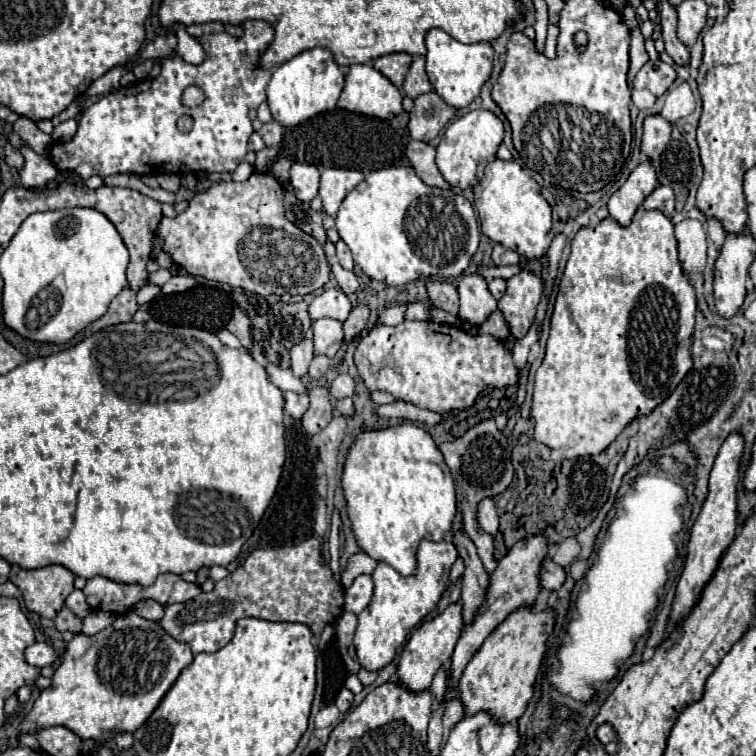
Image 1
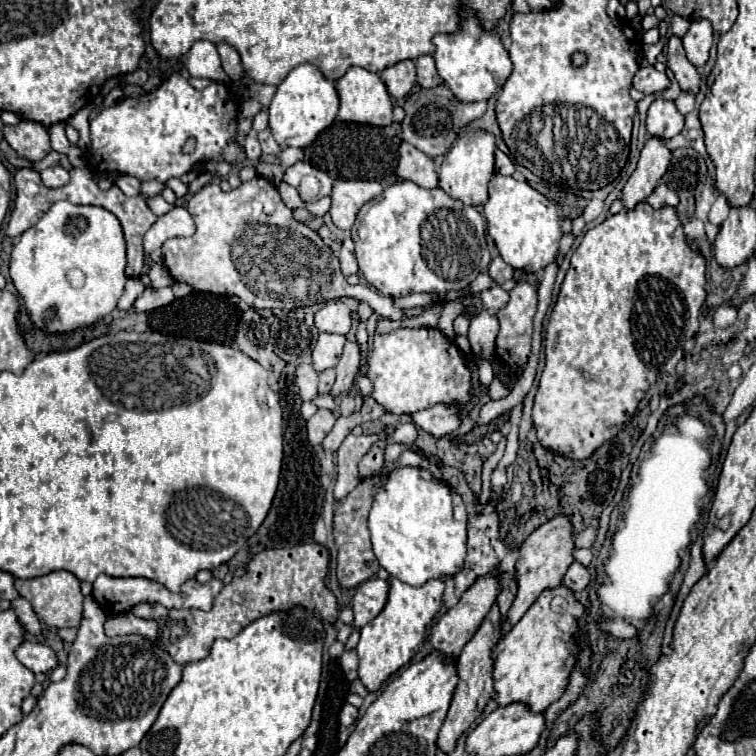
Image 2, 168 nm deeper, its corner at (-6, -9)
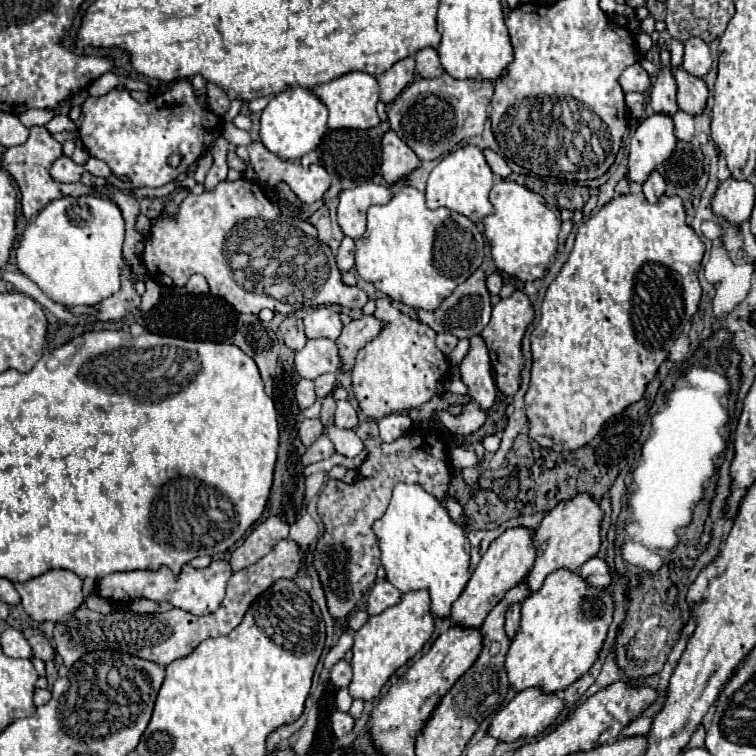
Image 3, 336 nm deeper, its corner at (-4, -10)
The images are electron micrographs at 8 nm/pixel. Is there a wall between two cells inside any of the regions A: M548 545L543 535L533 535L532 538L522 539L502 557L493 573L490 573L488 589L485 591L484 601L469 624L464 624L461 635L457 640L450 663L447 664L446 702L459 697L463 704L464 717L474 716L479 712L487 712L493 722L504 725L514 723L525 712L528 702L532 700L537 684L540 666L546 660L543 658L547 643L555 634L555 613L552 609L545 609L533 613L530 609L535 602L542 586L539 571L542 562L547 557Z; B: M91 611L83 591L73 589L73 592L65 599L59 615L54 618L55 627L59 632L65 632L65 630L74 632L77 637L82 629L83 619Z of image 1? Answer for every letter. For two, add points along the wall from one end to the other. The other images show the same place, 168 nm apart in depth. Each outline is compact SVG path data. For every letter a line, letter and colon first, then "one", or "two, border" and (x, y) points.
A: two, border (529, 607), (521, 607), (513, 611), (474, 652), (460, 676), (457, 685), (458, 696)
B: two, border (63, 605), (66, 605), (82, 619)

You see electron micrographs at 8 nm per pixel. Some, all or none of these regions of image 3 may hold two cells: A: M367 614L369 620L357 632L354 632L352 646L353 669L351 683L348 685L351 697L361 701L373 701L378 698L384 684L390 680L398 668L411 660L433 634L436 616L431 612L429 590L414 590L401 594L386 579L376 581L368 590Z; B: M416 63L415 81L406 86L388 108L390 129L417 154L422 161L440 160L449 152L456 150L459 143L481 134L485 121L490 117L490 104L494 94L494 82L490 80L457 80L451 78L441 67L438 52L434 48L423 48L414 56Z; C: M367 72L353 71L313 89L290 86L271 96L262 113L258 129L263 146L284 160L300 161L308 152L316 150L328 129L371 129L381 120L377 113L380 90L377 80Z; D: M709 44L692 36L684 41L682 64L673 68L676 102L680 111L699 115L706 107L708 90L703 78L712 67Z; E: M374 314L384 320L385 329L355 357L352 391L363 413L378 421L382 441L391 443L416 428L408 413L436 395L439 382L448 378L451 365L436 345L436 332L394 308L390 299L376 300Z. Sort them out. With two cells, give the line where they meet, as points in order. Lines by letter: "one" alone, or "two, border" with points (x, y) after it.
A: two, border (402, 595), (395, 603), (370, 617)
B: two, border (444, 73), (437, 77), (417, 78)
C: two, border (312, 89), (327, 108), (328, 128)
D: two, border (679, 65), (691, 73), (702, 79)
E: two, border (407, 413), (389, 413), (377, 420)

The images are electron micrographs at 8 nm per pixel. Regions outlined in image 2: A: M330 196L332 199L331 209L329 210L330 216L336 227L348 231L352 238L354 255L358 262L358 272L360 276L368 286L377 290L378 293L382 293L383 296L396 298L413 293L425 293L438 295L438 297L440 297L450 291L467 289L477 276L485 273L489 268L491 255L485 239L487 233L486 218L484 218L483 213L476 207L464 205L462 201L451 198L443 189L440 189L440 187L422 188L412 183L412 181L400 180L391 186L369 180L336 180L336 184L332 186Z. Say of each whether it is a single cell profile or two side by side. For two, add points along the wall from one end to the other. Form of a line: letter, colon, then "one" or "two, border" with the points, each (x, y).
A: two, border (385, 185), (379, 194), (371, 198), (359, 209), (349, 231)

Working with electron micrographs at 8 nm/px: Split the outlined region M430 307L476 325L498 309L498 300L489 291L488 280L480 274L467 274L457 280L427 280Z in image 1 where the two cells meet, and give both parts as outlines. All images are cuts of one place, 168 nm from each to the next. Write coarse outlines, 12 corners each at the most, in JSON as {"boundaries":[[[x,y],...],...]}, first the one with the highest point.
{"boundaries":[[[480,274],[457,280],[458,317],[476,325],[498,309]],[[427,280],[430,307],[458,316],[458,285]]]}

